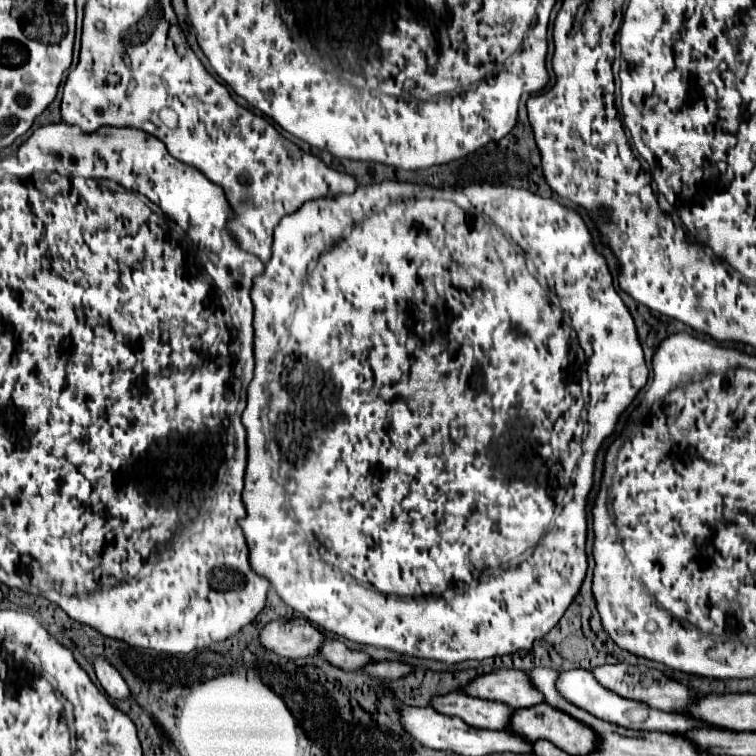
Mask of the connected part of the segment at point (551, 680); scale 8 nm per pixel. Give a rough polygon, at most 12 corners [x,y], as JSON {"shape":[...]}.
{"shape":[[535,667],[529,679],[541,691],[557,691],[557,671]]}

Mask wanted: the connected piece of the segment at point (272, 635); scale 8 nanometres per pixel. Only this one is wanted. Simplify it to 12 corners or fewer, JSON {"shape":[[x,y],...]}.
{"shape":[[279,619],[259,633],[281,657],[317,655],[325,637],[305,619]]}

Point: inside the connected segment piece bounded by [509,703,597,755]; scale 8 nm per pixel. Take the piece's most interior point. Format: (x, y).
(541, 721)

